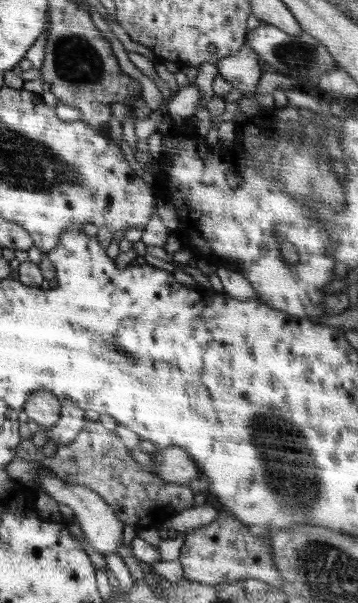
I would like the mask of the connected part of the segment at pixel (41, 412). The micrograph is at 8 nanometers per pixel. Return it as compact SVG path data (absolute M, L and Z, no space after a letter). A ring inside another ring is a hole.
M38 390L30 396L23 411L40 427L54 427L61 418L62 401L48 390Z

